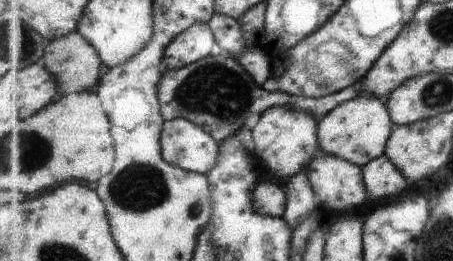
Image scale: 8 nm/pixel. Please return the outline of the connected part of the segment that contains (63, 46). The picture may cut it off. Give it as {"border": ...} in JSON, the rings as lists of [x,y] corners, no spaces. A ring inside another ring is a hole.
{"border":[[[78,30],[47,45],[44,65],[60,82],[68,84],[68,94],[97,90],[104,61],[99,50]]]}

